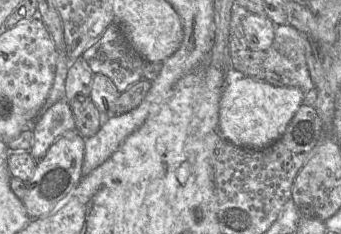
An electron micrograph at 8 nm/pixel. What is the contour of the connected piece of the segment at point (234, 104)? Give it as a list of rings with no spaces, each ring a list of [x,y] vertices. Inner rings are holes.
[[[243,74],[225,84],[219,105],[218,131],[228,141],[245,149],[263,149],[276,142],[302,105],[305,94],[298,87],[274,86]]]

